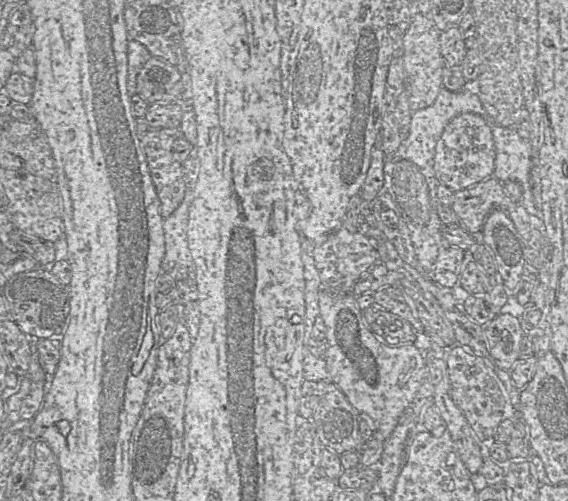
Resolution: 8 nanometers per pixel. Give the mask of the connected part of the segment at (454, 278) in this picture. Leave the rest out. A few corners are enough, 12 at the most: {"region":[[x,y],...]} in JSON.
{"region":[[458,247],[441,249],[432,280],[455,290],[466,252]]}

